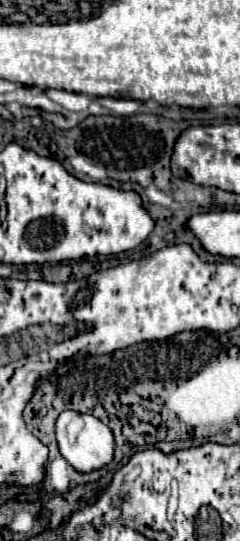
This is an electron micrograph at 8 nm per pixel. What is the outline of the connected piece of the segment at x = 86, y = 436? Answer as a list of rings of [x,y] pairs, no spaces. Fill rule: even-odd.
[[[63,411],[59,415],[57,443],[59,443],[61,455],[79,473],[91,473],[91,471],[103,469],[105,465],[113,461],[113,453],[115,453],[115,439],[113,439],[111,429],[105,423],[101,423],[97,417],[75,413],[75,411]]]

